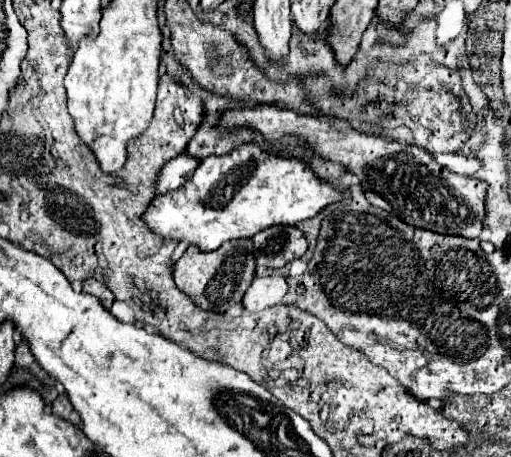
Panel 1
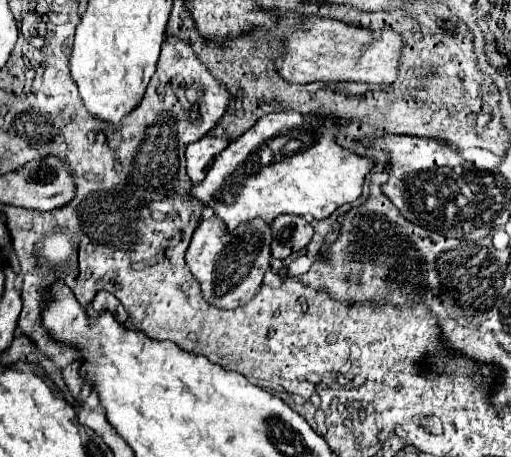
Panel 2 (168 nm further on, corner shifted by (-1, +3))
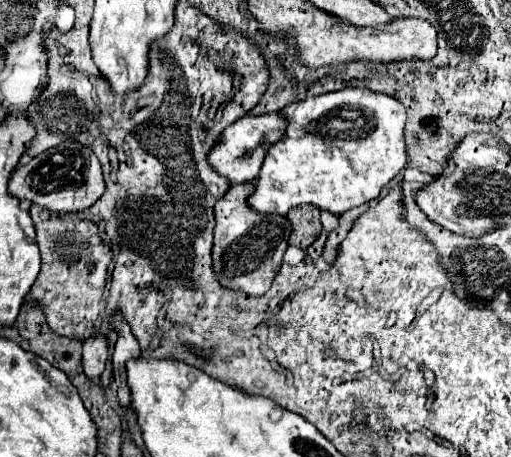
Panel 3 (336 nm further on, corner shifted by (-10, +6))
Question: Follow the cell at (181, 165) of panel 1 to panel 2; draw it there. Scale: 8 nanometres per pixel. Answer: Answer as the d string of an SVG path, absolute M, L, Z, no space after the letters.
M205 135L203 139L191 143L187 147L187 173L193 183L201 183L205 179L205 173L209 165L213 163L213 157L229 145L229 137L209 137Z

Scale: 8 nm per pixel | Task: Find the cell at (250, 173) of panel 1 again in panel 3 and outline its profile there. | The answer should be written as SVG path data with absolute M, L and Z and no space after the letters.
M344 88L324 96L292 102L282 108L282 114L288 128L282 138L268 148L260 174L252 180L254 190L246 198L246 204L256 212L286 216L288 210L296 206L312 204L320 210L328 210L340 216L350 208L374 200L384 184L388 184L406 166L408 158L404 152L402 136L406 112L404 106L392 96L372 92L368 88Z

